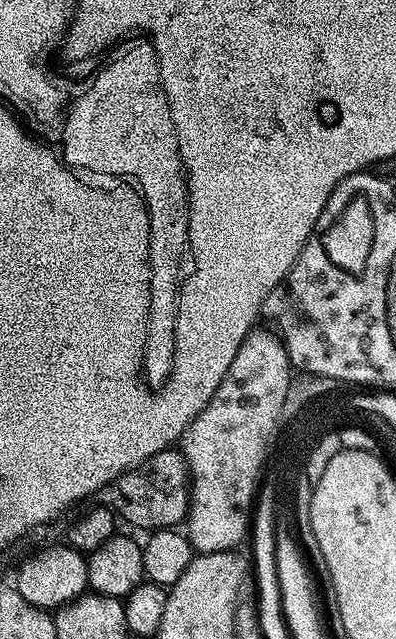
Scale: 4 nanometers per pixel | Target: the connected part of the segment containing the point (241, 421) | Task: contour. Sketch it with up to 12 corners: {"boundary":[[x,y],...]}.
{"boundary":[[252,328],[183,432],[196,554],[249,533],[264,442],[293,380]]}

